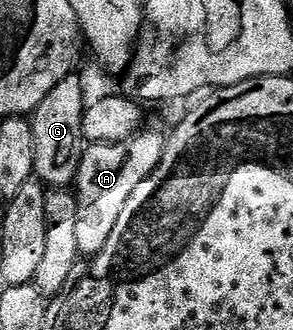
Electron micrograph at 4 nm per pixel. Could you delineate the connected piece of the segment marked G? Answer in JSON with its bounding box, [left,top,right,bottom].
[30,73,86,189]

